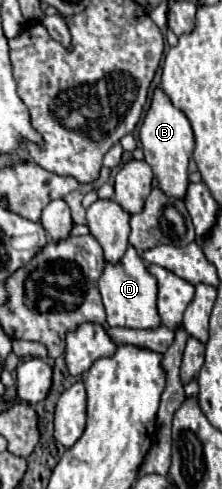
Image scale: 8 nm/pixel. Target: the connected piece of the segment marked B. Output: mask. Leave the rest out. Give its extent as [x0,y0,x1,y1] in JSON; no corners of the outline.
[140,87,194,199]

